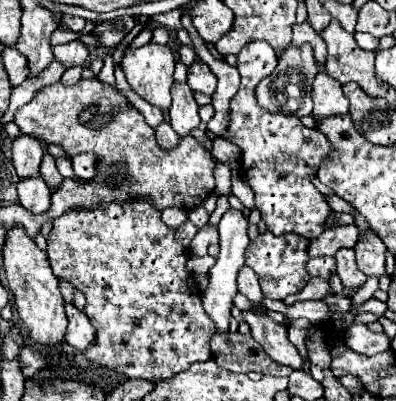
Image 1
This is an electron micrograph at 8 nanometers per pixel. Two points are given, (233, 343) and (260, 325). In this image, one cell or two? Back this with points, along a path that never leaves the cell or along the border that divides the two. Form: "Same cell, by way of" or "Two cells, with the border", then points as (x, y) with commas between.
Two cells, with the border (251, 333), (251, 336), (261, 344), (263, 350), (277, 364), (290, 366), (294, 371)

